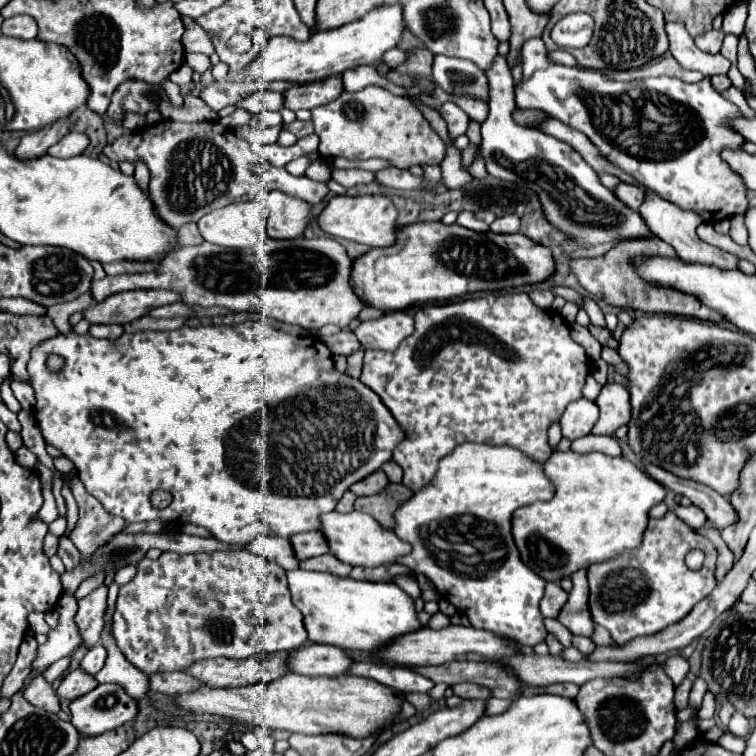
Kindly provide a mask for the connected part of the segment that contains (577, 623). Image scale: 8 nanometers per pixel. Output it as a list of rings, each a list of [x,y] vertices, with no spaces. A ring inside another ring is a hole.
[[[576,571],[572,575],[574,587],[568,595],[566,605],[558,613],[558,621],[572,633],[572,635],[592,635],[594,621],[588,611],[588,581],[586,571]]]

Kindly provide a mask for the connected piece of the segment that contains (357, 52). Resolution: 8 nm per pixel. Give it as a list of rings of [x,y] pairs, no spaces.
[[[382,5],[376,11],[370,11],[366,17],[346,23],[342,27],[330,31],[316,31],[308,41],[296,41],[286,37],[272,37],[258,59],[254,59],[238,81],[248,79],[266,79],[266,81],[292,81],[292,83],[308,83],[326,79],[330,75],[340,75],[346,69],[358,65],[374,65],[382,59],[382,55],[394,49],[402,33],[406,29],[402,5]]]

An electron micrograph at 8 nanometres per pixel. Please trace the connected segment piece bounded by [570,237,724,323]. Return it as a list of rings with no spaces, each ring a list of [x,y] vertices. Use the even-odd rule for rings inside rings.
[[[646,237],[646,239],[628,239],[618,243],[616,247],[612,247],[604,257],[594,257],[594,259],[572,259],[572,271],[578,277],[580,285],[594,297],[604,299],[608,305],[614,307],[622,307],[622,309],[638,309],[642,313],[654,315],[654,313],[670,313],[670,315],[684,315],[684,317],[694,317],[694,319],[702,319],[702,321],[724,321],[722,315],[714,309],[704,307],[698,299],[682,295],[678,291],[672,289],[656,289],[656,287],[648,287],[646,283],[642,283],[642,279],[634,273],[634,267],[630,267],[630,259],[634,259],[636,255],[672,255],[676,257],[676,251],[656,239],[656,237]]]

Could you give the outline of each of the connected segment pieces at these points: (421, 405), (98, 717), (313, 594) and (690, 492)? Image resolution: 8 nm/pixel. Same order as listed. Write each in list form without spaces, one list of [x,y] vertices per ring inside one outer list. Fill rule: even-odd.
[[[488,293],[488,295],[478,297],[478,299],[468,299],[468,301],[448,303],[448,305],[424,305],[414,315],[414,323],[416,323],[414,333],[410,337],[406,337],[396,351],[366,349],[364,351],[364,369],[362,369],[362,375],[360,375],[360,381],[380,395],[382,403],[392,411],[394,419],[406,431],[406,439],[394,449],[394,455],[392,455],[392,459],[404,469],[402,483],[412,491],[422,489],[424,485],[428,485],[432,481],[432,477],[436,473],[436,467],[438,467],[438,461],[442,457],[446,457],[448,453],[452,453],[454,447],[458,447],[466,441],[486,443],[486,445],[510,445],[510,447],[520,449],[524,455],[528,455],[536,463],[544,463],[552,455],[552,447],[548,445],[546,431],[548,431],[548,427],[554,419],[560,419],[560,415],[562,415],[562,411],[566,409],[568,403],[582,397],[584,379],[590,371],[590,359],[588,359],[586,351],[570,337],[570,327],[566,325],[566,321],[554,311],[538,309],[526,293],[508,293],[508,295]]]
[[[112,683],[98,685],[94,691],[70,703],[70,723],[84,737],[96,737],[134,721],[136,713],[136,701]]]
[[[288,571],[288,589],[304,617],[308,639],[352,651],[376,651],[398,635],[420,629],[414,601],[396,583],[366,583],[322,571]]]
[[[644,463],[644,471],[652,479],[662,483],[666,489],[688,497],[696,507],[700,507],[706,513],[708,521],[712,521],[718,529],[724,529],[736,521],[736,511],[730,505],[730,501],[718,495],[716,491],[712,491],[710,487],[690,479],[680,479],[670,471],[662,471],[662,467],[654,467],[652,463]]]

